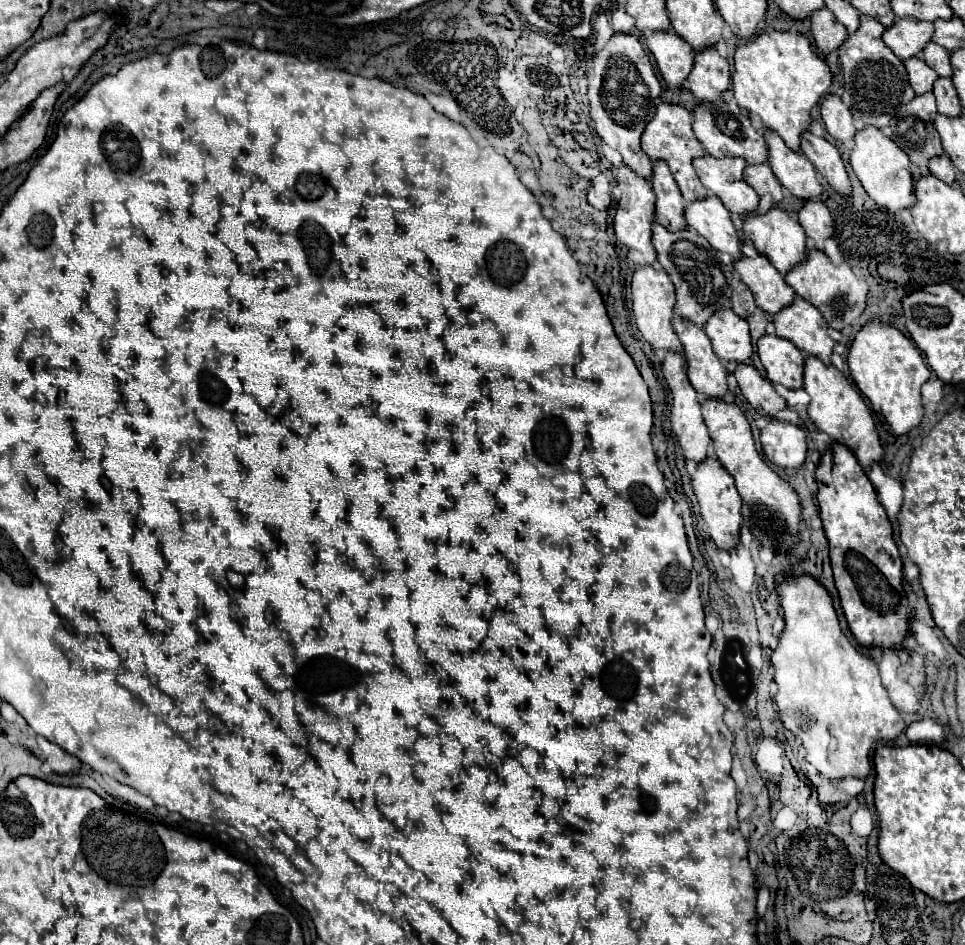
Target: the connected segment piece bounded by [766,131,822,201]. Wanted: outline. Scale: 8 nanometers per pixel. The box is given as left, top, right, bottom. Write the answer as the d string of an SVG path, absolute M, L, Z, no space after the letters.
M766 131L766 143L770 149L768 165L776 179L802 201L818 199L822 195L822 185L814 165L802 153L788 149L772 131Z

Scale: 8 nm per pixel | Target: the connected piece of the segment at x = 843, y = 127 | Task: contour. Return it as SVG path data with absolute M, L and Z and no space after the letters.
M828 95L822 101L820 115L826 125L826 131L838 141L850 141L858 131L852 125L852 111L842 103L838 95Z

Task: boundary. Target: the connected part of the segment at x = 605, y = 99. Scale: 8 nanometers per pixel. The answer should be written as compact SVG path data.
M614 35L608 45L594 57L592 71L588 73L588 99L594 131L608 147L616 149L624 157L624 163L634 173L646 181L652 177L652 161L642 151L640 137L646 123L654 117L654 99L660 95L660 91L662 87L656 79L652 63L634 35Z

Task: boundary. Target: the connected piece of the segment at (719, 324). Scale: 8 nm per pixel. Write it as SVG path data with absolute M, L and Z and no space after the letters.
M726 309L714 313L704 325L706 335L712 341L714 353L724 361L748 363L752 357L750 329L746 319L738 317L734 311Z

